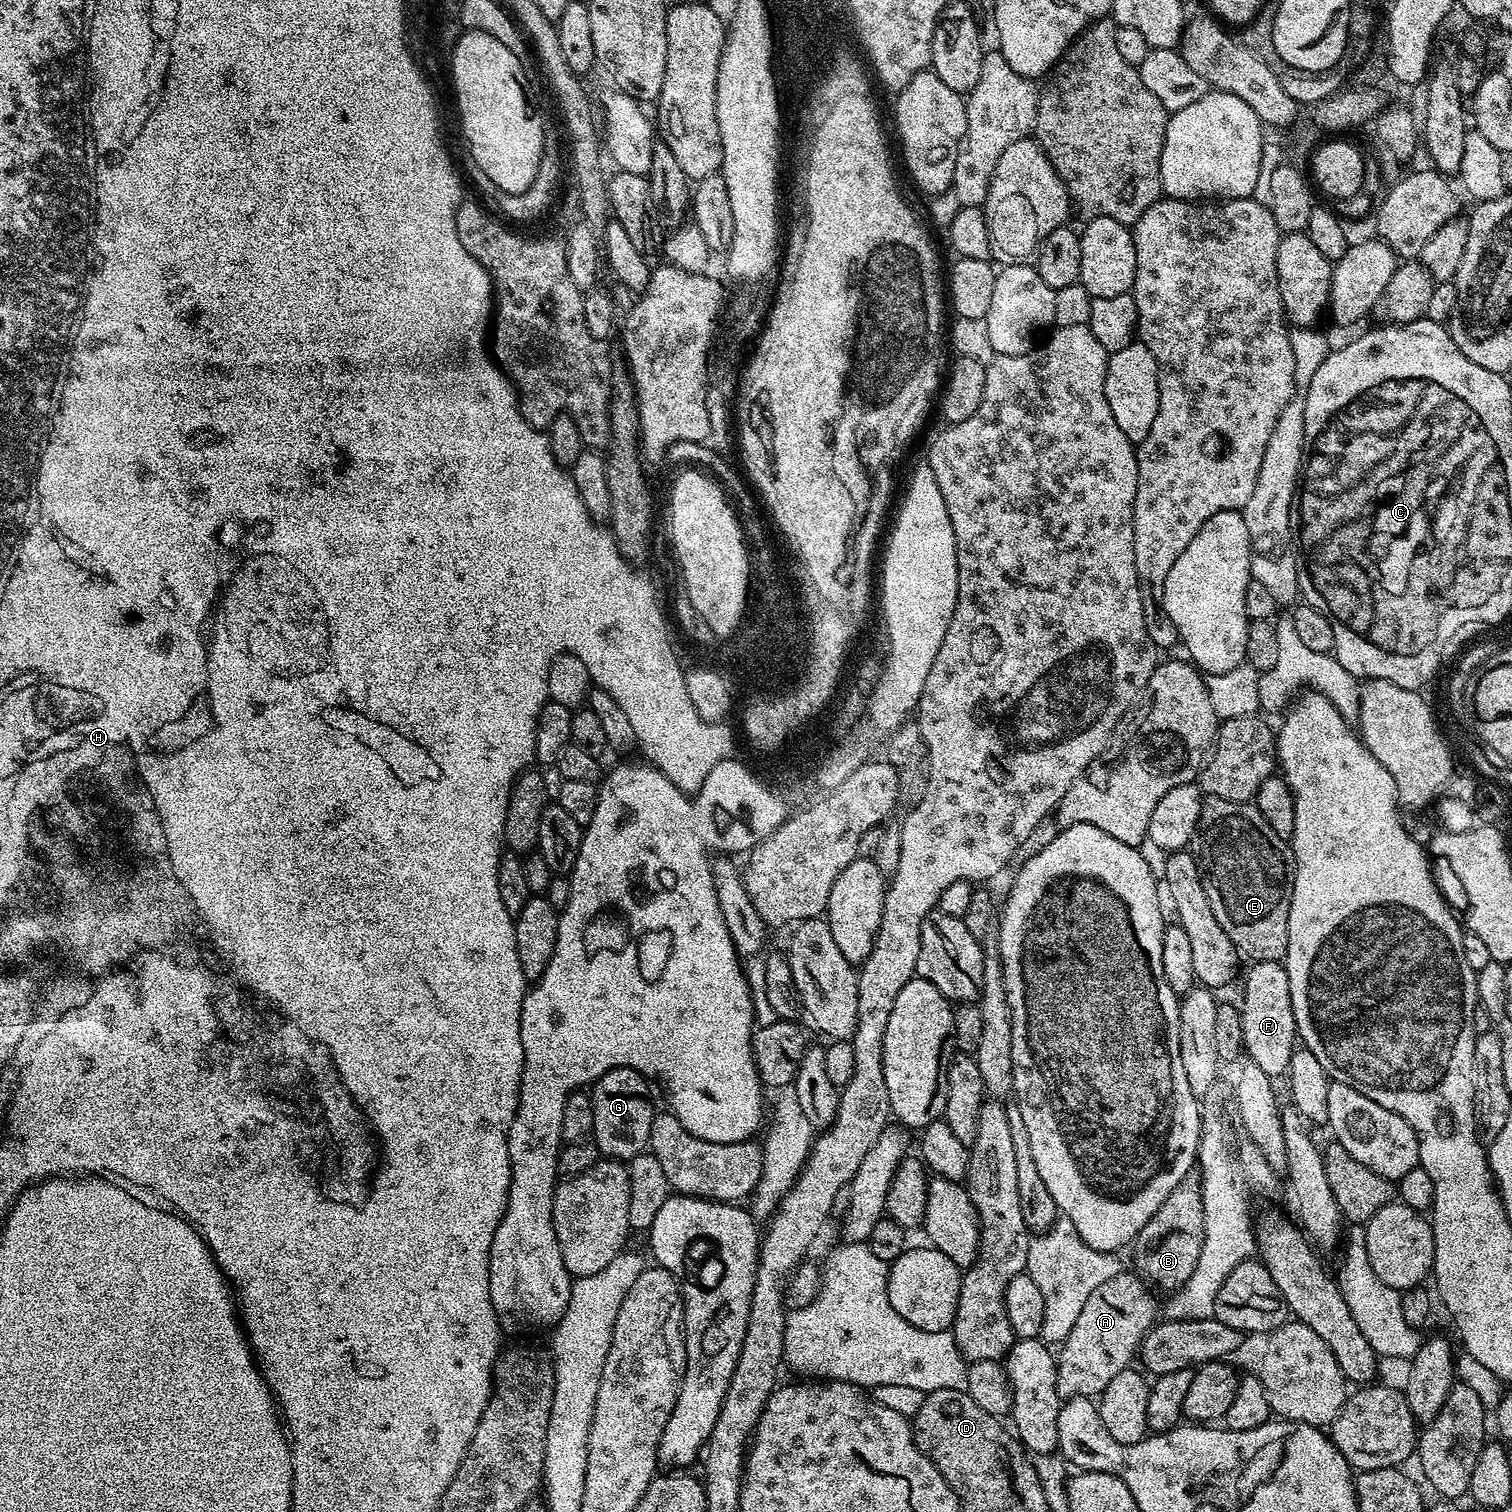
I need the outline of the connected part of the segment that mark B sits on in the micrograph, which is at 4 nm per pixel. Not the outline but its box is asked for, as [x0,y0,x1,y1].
[1135,1174,1204,1294]

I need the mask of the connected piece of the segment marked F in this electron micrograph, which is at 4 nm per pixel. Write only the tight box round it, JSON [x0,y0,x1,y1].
[1239,961,1298,1078]

